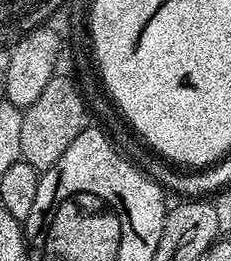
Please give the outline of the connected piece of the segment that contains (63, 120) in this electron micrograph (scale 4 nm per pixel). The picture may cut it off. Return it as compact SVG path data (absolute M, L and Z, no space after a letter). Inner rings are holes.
M56 76L45 84L45 92L33 100L31 106L23 110L23 119L21 120L21 152L22 161L37 171L48 170L53 164L65 156L65 150L69 148L77 136L84 129L81 124L82 107L79 107L78 97L69 84L71 78L67 76Z

